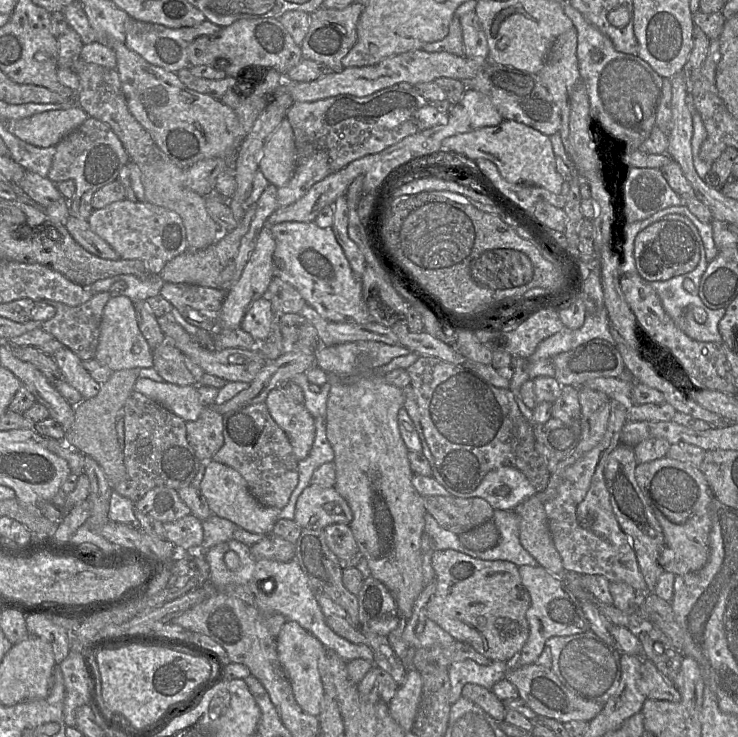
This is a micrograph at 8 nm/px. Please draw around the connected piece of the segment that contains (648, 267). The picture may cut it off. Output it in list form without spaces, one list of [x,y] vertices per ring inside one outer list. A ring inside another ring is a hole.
[[[668,214],[640,231],[634,242],[634,258],[639,275],[648,282],[666,281],[691,272],[700,261],[700,245],[704,245],[699,230],[681,214]]]

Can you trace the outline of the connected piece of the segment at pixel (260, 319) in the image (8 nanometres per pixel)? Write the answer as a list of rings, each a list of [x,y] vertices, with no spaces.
[[[267,297],[257,299],[245,314],[241,328],[249,333],[259,344],[272,333],[272,323],[275,313]]]

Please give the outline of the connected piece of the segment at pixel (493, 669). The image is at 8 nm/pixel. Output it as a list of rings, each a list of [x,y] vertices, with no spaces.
[[[471,659],[455,662],[448,667],[451,684],[449,702],[452,705],[462,697],[462,689],[466,684],[477,684],[487,689],[504,679],[511,664],[506,661],[492,661],[489,665],[479,665]]]

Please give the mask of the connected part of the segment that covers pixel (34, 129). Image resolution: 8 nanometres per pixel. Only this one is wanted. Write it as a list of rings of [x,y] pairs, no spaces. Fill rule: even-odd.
[[[72,104],[68,108],[47,111],[19,120],[9,120],[6,127],[19,139],[33,146],[47,148],[56,146],[88,118],[82,107]]]

